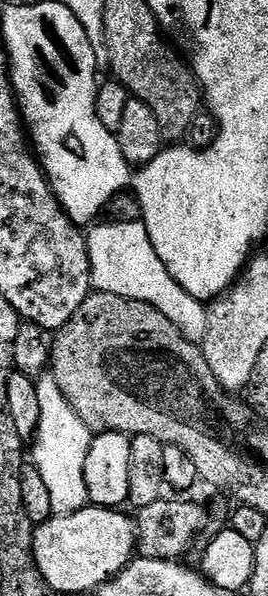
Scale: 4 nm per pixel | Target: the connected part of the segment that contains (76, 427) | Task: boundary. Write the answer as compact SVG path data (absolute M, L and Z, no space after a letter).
M42 374L36 384L39 393L39 425L31 443L31 463L39 469L39 477L43 477L47 493L51 493L51 509L54 515L70 515L83 510L89 503L85 466L94 432L87 425L83 425L83 421L79 421L75 409L71 409L67 397L63 397L52 374Z

